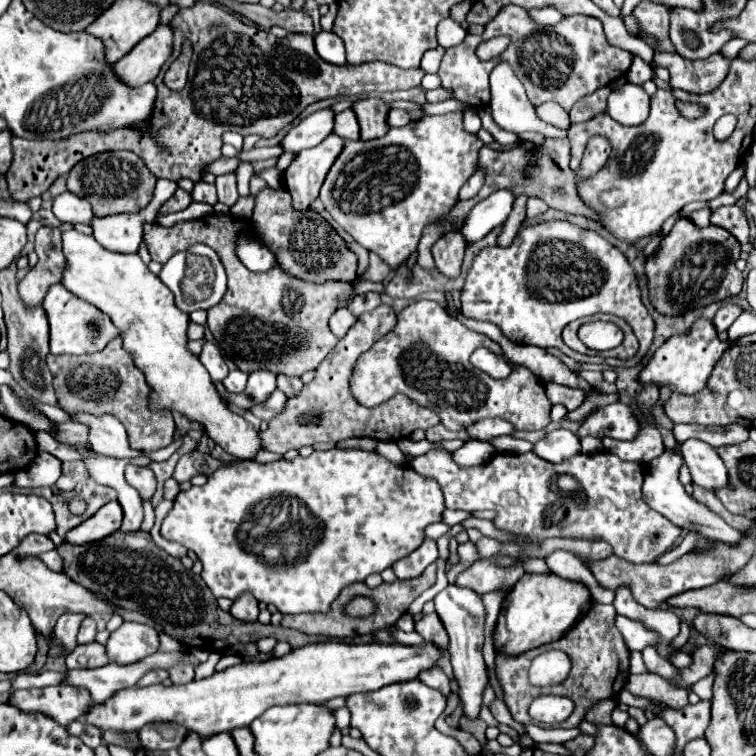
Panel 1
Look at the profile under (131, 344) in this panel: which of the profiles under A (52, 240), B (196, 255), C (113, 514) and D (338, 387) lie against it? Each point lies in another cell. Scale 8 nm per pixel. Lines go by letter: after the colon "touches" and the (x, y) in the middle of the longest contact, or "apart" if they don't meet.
A: touches (64, 256)
B: touches (169, 290)
C: apart
D: touches (261, 439)

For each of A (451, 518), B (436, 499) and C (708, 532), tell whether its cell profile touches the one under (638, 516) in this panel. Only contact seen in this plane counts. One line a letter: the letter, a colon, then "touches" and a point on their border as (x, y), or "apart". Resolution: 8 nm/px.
A: touches (460, 509)
B: touches (431, 478)
C: touches (653, 508)

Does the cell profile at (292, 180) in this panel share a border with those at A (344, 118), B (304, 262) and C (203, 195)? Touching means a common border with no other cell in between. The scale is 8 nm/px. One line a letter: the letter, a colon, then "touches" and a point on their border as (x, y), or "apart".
A: touches (338, 136)
B: touches (292, 200)
C: apart

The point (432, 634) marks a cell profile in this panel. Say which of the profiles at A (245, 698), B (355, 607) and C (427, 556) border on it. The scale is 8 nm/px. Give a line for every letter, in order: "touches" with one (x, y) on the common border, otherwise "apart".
A: touches (434, 643)
B: apart
C: apart

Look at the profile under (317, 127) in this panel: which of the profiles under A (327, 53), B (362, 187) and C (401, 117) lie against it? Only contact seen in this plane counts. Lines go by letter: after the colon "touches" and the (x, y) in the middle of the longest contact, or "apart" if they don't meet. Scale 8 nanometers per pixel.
A: apart
B: apart
C: apart

